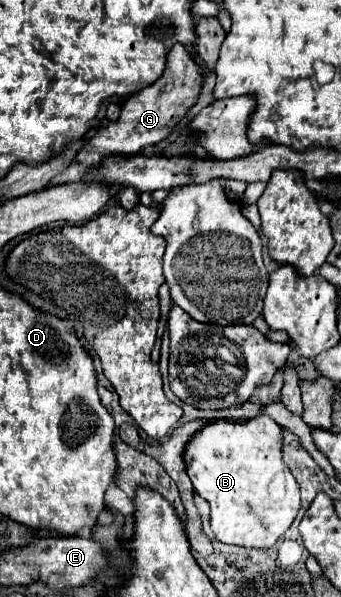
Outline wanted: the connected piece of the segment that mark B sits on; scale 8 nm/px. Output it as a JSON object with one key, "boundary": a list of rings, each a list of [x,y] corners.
{"boundary":[[[257,415],[255,419],[245,423],[215,419],[203,429],[199,429],[193,439],[189,439],[183,459],[195,493],[211,505],[211,529],[221,543],[251,549],[269,549],[295,521],[301,507],[299,483],[289,471],[289,467],[283,463],[283,429],[271,417]]]}

